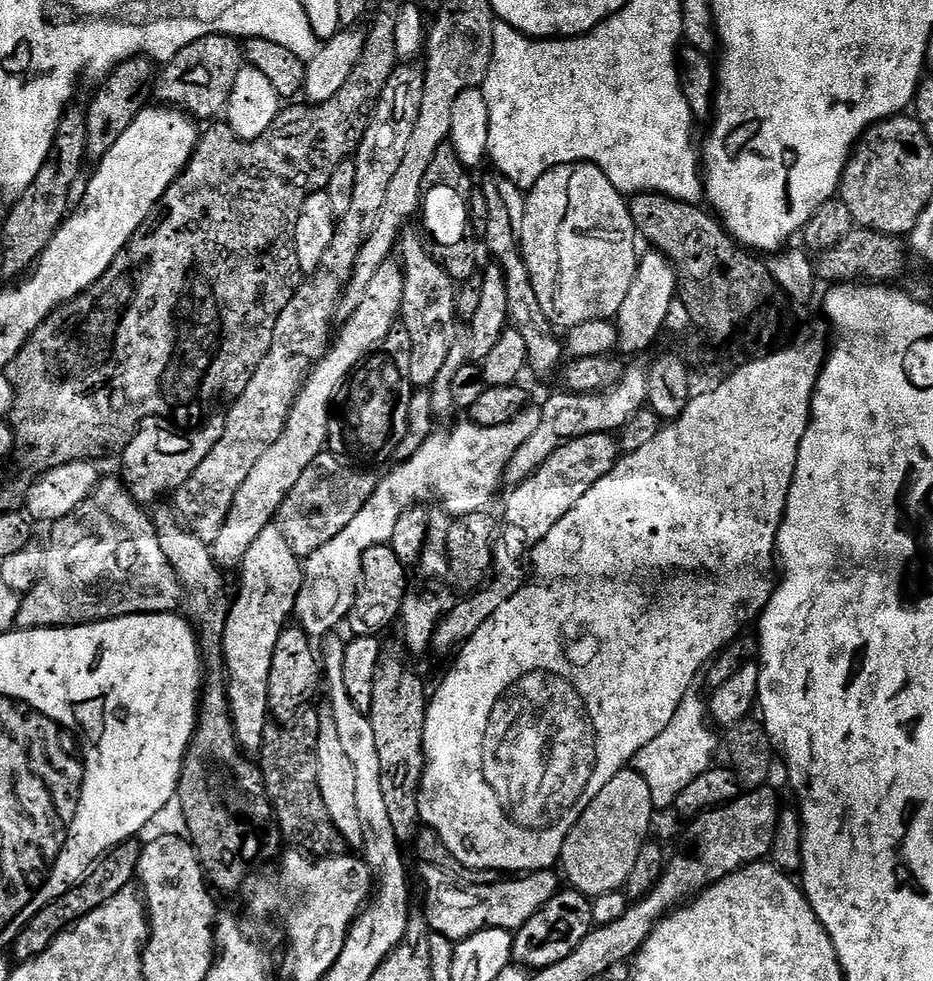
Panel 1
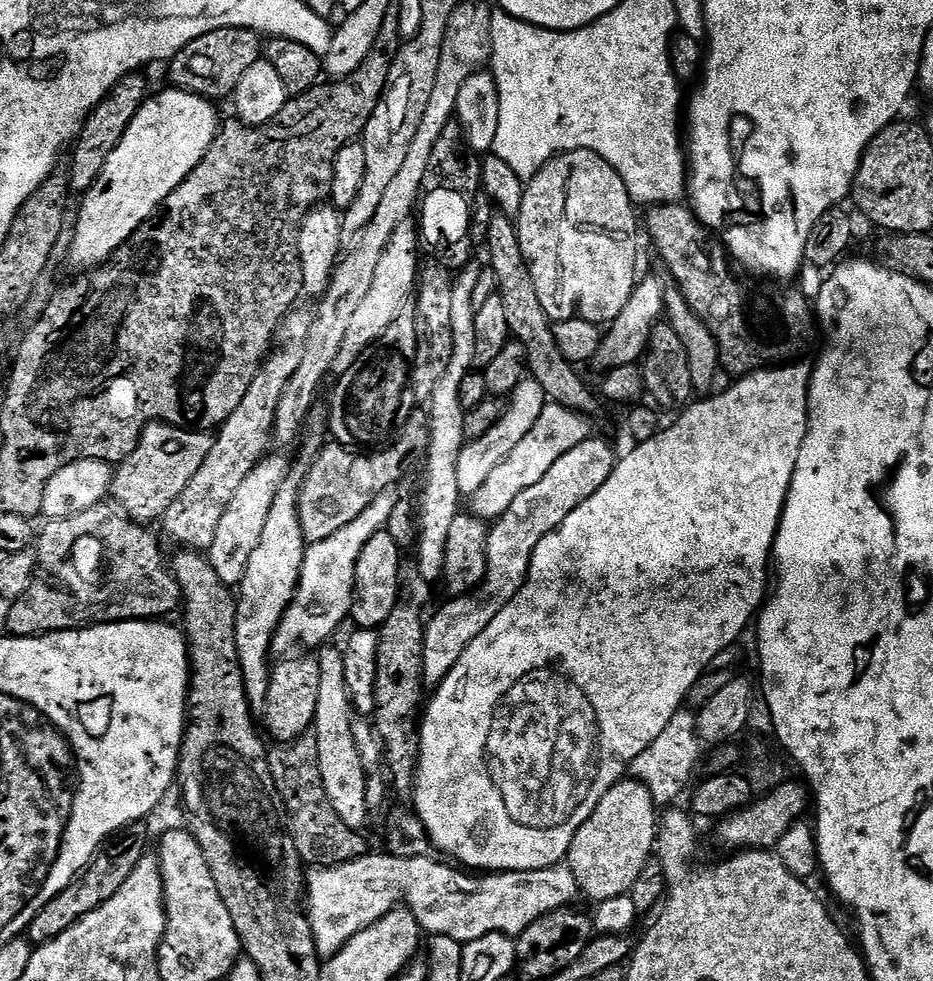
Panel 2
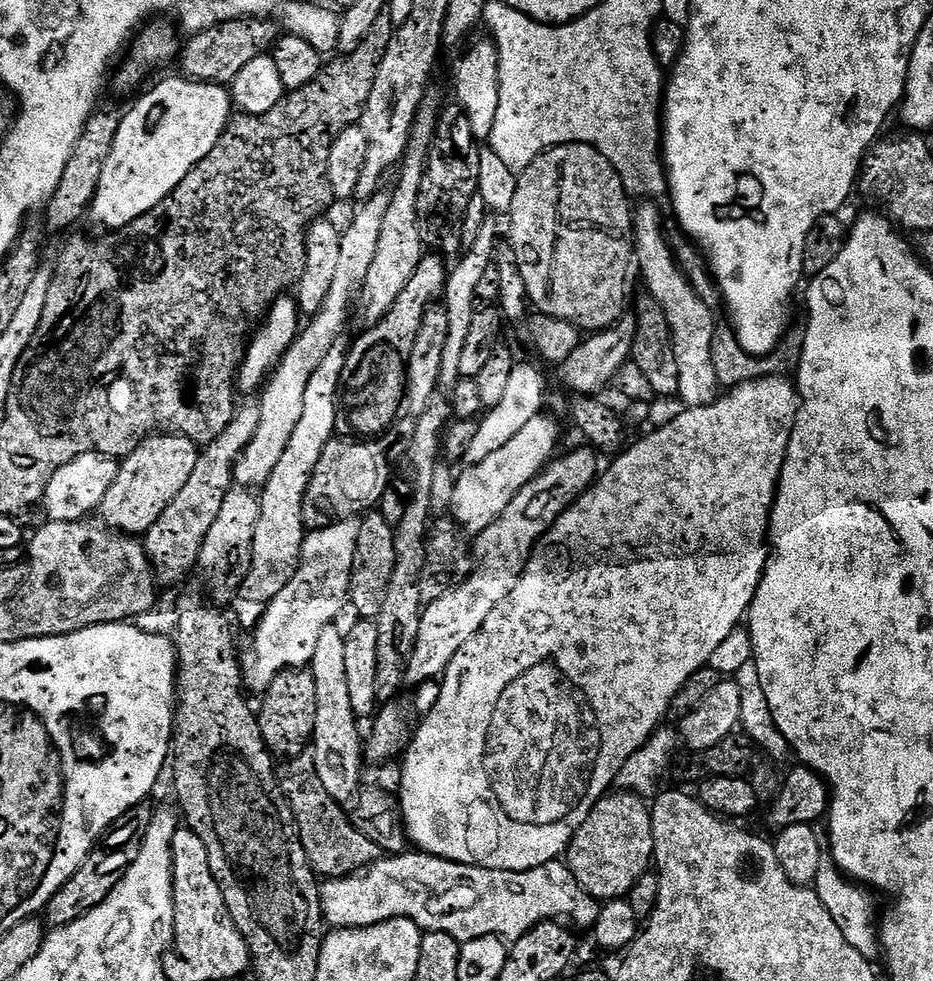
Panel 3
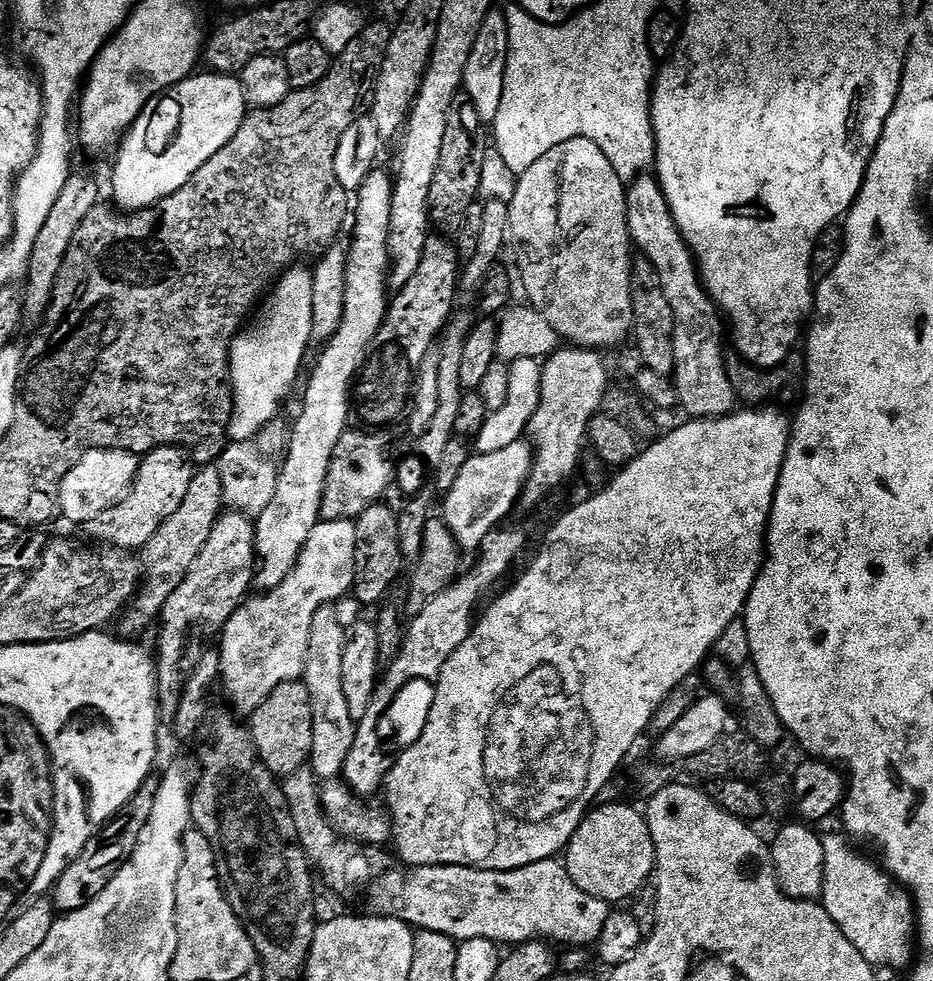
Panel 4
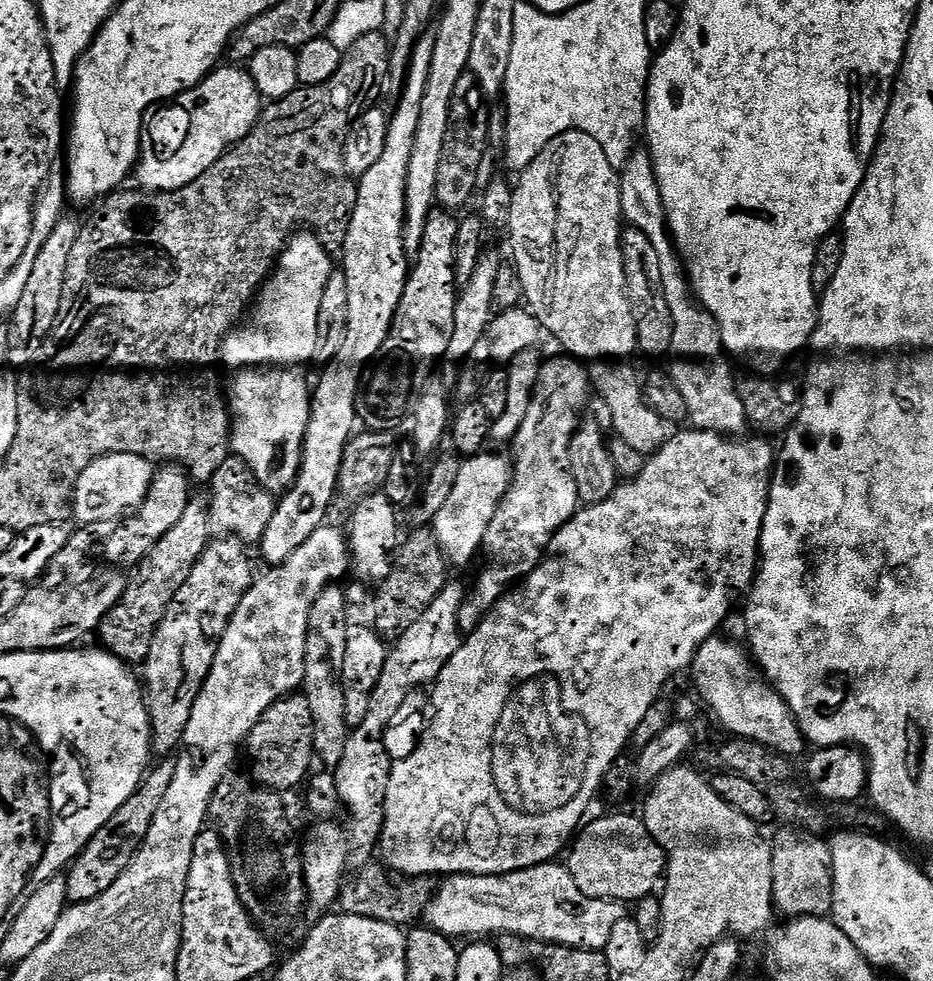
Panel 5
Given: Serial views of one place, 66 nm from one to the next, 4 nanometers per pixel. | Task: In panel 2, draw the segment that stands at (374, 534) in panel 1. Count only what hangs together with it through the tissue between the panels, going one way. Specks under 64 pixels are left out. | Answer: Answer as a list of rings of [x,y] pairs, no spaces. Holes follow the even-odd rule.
[[[524,378],[512,391],[508,402],[510,404],[507,403],[497,424],[484,437],[467,441],[461,450],[460,461],[457,464],[461,497],[471,498],[480,489],[482,482],[486,482],[486,478],[490,478],[490,470],[494,470],[494,466],[498,466],[498,462],[502,462],[506,458],[506,454],[510,454],[510,450],[514,450],[514,446],[518,446],[518,442],[522,442],[522,438],[530,432],[534,423],[538,422],[538,417],[542,414],[548,399],[542,386],[538,386],[536,380]],[[391,491],[382,493],[378,498],[374,498],[374,502],[370,506],[366,506],[366,510],[362,510],[362,514],[358,514],[358,518],[354,518],[354,522],[350,522],[350,526],[342,526],[342,530],[338,530],[338,534],[330,534],[330,538],[322,538],[322,542],[314,542],[305,547],[300,584],[296,587],[296,597],[292,600],[292,605],[284,611],[280,625],[276,627],[276,634],[272,638],[273,653],[295,653],[299,649],[296,648],[299,644],[305,644],[308,647],[305,649],[308,650],[319,649],[325,642],[331,641],[328,639],[339,630],[340,623],[349,619],[352,601],[356,594],[358,554],[362,550],[362,546],[366,546],[366,542],[370,542],[370,538],[374,538],[374,534],[387,529],[390,512],[394,510],[397,502],[397,497],[392,495]]]

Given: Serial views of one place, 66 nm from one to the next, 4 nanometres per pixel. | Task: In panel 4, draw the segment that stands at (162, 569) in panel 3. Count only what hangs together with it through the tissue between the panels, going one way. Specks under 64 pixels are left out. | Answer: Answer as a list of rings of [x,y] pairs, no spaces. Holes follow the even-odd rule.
[[[201,467],[193,475],[190,490],[186,490],[186,498],[182,498],[182,506],[178,506],[178,510],[174,510],[174,514],[170,514],[170,518],[166,518],[166,522],[162,522],[162,526],[158,526],[158,534],[154,534],[154,538],[150,538],[150,542],[146,542],[146,546],[139,549],[138,559],[142,569],[142,583],[136,597],[118,617],[121,637],[140,638],[136,636],[142,635],[152,623],[155,625],[161,619],[166,606],[166,598],[170,598],[170,594],[174,594],[174,590],[178,590],[178,586],[182,586],[186,574],[190,574],[190,566],[194,566],[194,558],[198,558],[198,554],[202,554],[202,546],[206,546],[206,538],[210,538],[210,530],[214,530],[223,508],[224,491],[219,467]]]

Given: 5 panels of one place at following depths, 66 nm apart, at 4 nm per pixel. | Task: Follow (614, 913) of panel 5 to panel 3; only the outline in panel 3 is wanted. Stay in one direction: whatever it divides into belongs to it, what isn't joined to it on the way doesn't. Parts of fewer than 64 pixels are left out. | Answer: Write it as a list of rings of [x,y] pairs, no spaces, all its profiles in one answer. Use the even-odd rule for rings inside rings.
[[[405,850],[400,855],[385,855],[382,859],[373,859],[363,871],[353,872],[350,876],[329,879],[321,887],[320,910],[333,929],[365,928],[404,916],[424,932],[445,932],[461,942],[483,936],[499,936],[505,941],[515,942],[545,920],[567,922],[577,929],[595,929],[602,907],[601,901],[580,887],[571,868],[560,860],[552,860],[525,872],[507,872],[477,868],[475,864],[459,864],[419,850]]]

